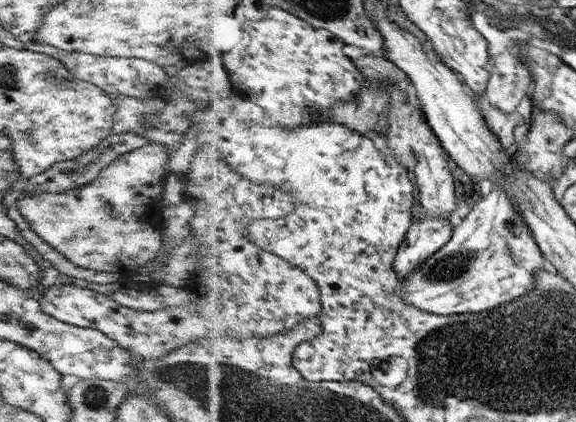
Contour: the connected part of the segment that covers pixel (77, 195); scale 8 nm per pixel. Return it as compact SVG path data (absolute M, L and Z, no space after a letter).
M149 141L145 147L135 149L114 159L89 184L63 193L26 191L20 193L17 207L32 228L51 247L62 253L75 265L95 271L108 271L126 276L149 263L162 248L162 197L164 178L171 169L167 146Z

